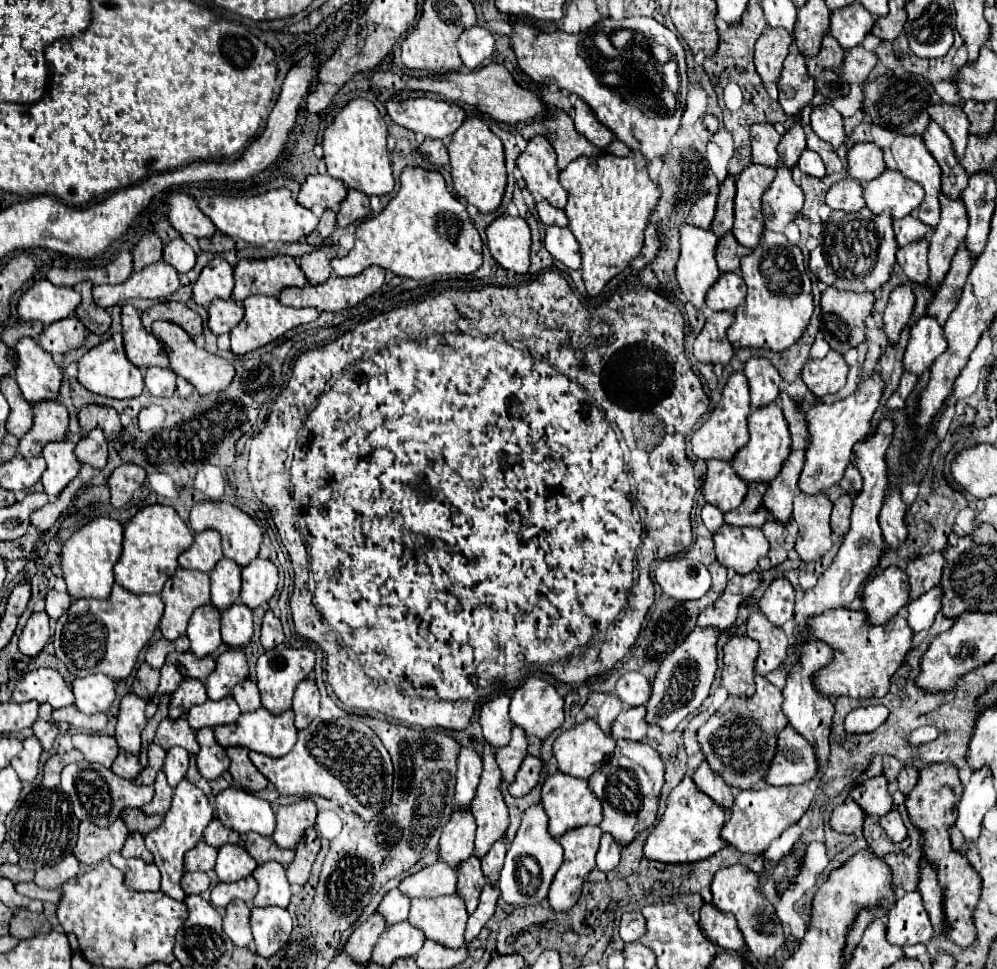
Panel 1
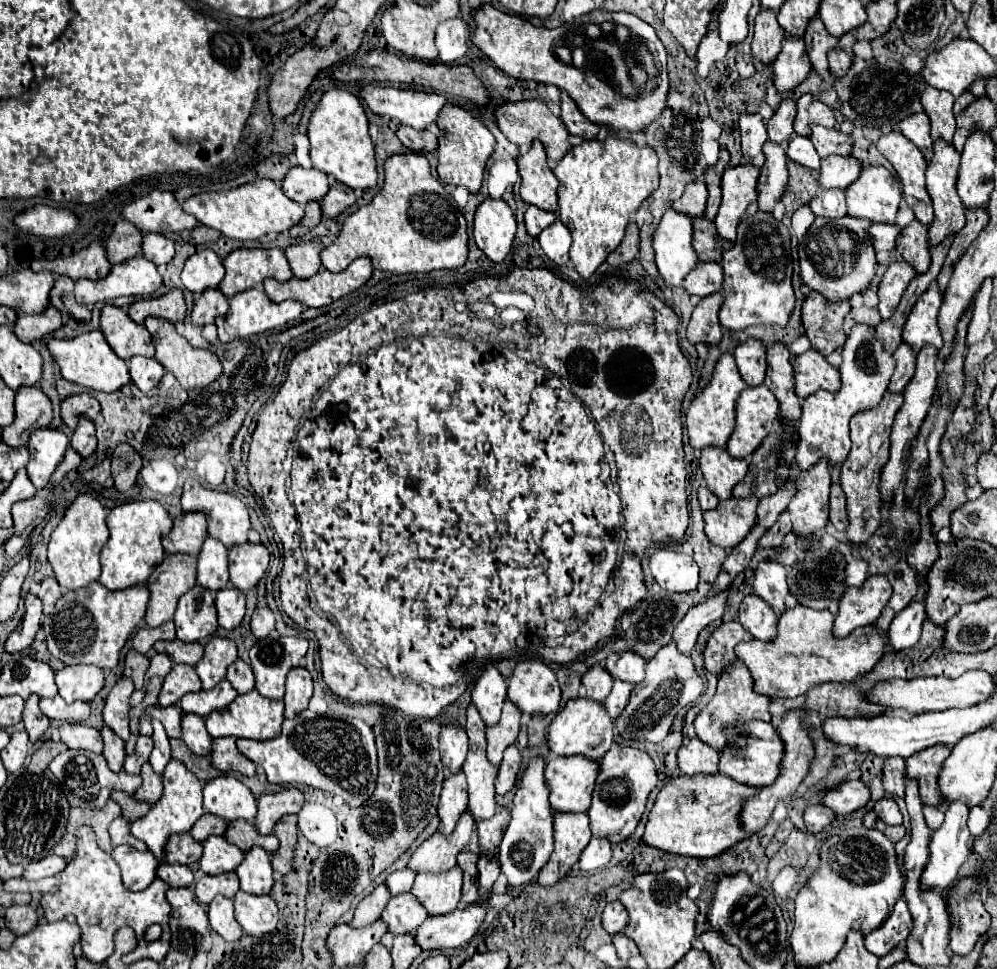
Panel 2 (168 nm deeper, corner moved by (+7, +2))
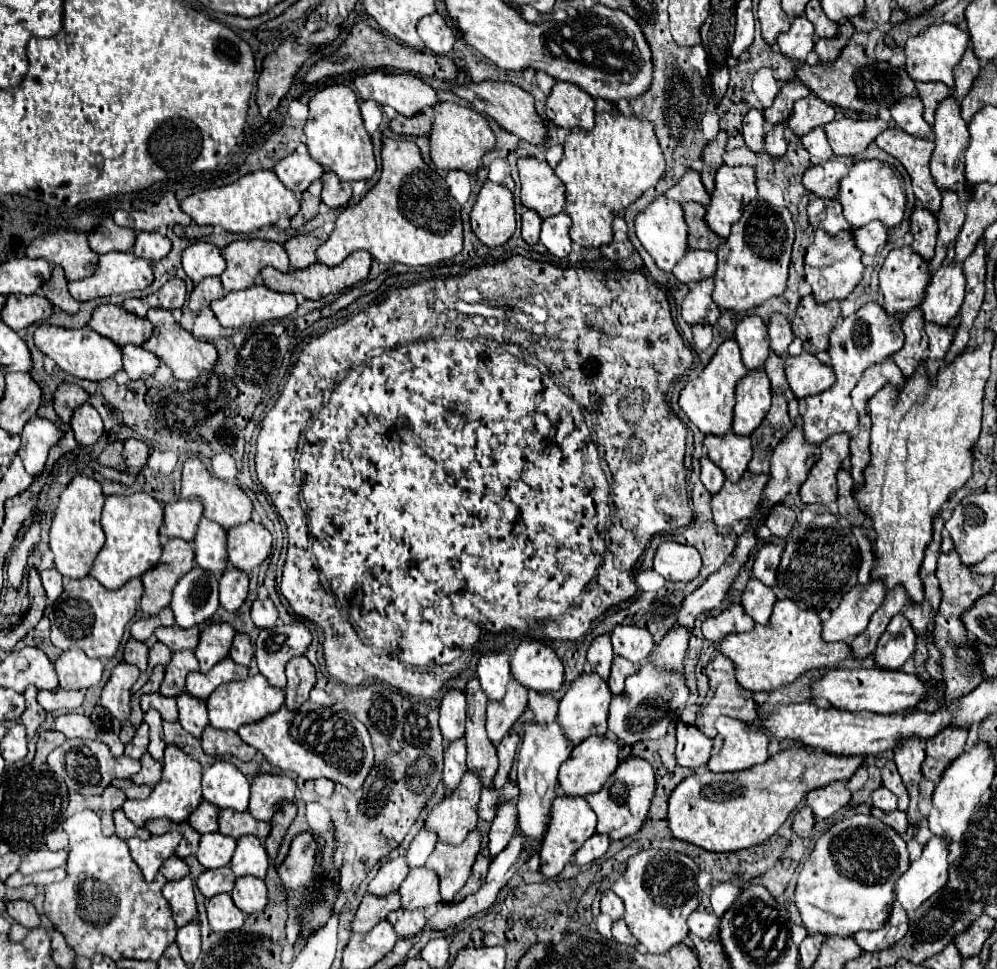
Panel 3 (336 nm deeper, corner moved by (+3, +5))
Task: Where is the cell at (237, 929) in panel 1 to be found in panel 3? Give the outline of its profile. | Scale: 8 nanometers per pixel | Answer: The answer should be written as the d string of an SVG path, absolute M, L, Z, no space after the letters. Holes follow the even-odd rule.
M229 893L211 897L207 903L207 915L211 929L221 933L231 933L235 929L241 929L245 923L245 913L235 907Z

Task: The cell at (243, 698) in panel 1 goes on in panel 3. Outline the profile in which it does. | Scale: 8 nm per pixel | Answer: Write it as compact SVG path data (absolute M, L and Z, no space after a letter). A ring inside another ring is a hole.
M237 633L235 641L233 641L233 645L231 645L231 653L229 653L229 657L231 657L235 663L243 665L243 667L249 665L251 657L253 657L253 647L251 647L251 641L249 641L247 635Z

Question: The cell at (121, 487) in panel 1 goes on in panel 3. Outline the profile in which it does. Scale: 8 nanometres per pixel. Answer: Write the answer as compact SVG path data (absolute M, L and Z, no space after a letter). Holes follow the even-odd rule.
M127 439L123 449L123 459L129 469L141 469L147 463L149 447L139 439Z

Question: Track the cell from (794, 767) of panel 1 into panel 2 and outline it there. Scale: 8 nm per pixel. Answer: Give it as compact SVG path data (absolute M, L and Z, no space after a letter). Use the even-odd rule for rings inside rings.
M751 720L747 724L737 724L737 726L727 726L725 730L727 736L727 746L721 752L721 760L719 760L719 772L741 782L741 784L751 784L751 786L767 786L771 784L777 774L779 774L779 764L781 764L781 756L783 756L783 744L777 736L777 730L761 720ZM737 734L747 734L745 746L737 746L735 744L735 736Z

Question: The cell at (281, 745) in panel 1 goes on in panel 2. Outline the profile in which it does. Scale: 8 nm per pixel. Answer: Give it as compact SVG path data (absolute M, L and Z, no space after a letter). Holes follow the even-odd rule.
M257 690L247 694L239 694L225 710L215 710L207 716L207 730L213 738L219 736L235 736L235 738L251 738L251 740L269 740L279 734L283 722L283 702L263 698Z

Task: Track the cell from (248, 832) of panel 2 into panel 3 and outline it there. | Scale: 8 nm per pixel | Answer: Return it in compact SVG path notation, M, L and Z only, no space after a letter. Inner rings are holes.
M223 809L219 813L219 833L229 835L233 839L255 835L259 839L267 839L267 833L271 833L271 825L265 821L257 821L251 817L249 811L235 813L231 809Z

